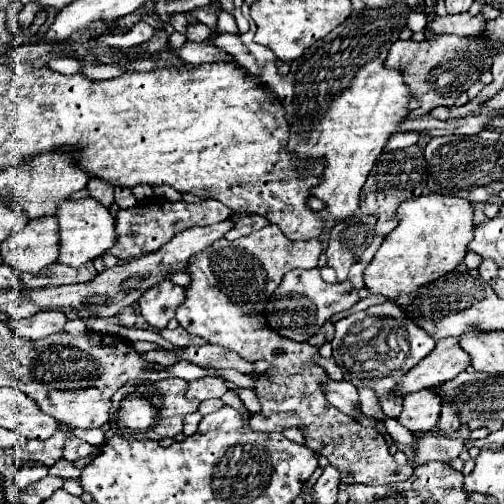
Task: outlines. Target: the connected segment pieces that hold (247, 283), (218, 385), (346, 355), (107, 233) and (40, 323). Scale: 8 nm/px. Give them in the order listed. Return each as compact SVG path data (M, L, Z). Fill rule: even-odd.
M269 224L233 242L221 238L205 250L205 254L197 254L197 258L189 262L191 286L185 290L187 298L177 310L177 320L187 332L201 336L207 344L237 352L247 362L265 360L271 364L255 382L255 394L261 402L261 412L249 418L249 426L255 432L283 432L291 426L301 428L305 444L329 458L331 466L339 470L341 482L369 486L397 484L413 474L413 466L397 466L383 434L359 426L353 418L341 414L327 402L323 392L327 372L313 362L313 358L319 356L319 348L309 342L301 344L279 336L267 326L265 312L259 312L259 308L267 306L271 292L279 286L285 272L315 268L319 254L319 240L293 242L285 238L277 224Z
M205 376L199 380L189 382L189 390L187 390L187 398L197 398L197 400L209 400L209 398L221 398L229 388L225 386L225 382L221 378L213 378L213 376Z
M387 300L379 306L369 306L361 312L355 312L339 322L335 322L335 338L333 344L333 358L337 366L343 370L347 382L363 388L373 388L379 396L379 406L389 418L397 418L401 412L403 398L393 392L393 388L401 382L405 372L409 372L421 358L425 358L435 340L425 334L417 324L405 318L405 312L393 302Z
M93 198L65 202L65 206L61 206L61 210L57 212L57 220L59 220L59 258L57 262L61 264L79 268L85 262L105 254L115 242L115 232L113 232L115 218L109 214L105 206L101 206Z
M45 310L41 314L35 314L33 318L25 320L11 320L11 326L19 338L29 338L29 340L41 340L49 334L61 332L67 322L67 316L55 310Z

